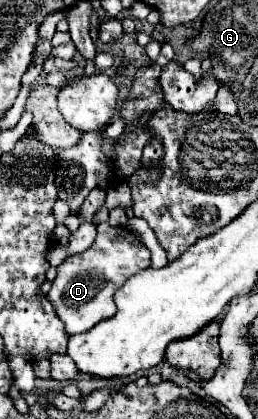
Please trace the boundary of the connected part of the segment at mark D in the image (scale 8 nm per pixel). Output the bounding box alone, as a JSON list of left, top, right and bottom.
[46,223,150,335]

